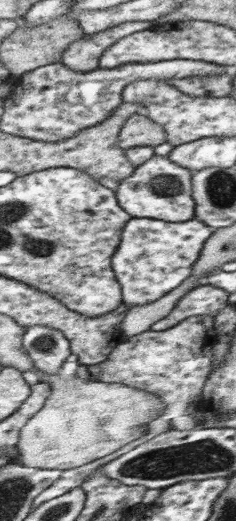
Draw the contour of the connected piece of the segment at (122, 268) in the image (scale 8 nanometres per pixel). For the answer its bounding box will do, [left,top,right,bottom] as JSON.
[112,217,214,307]

